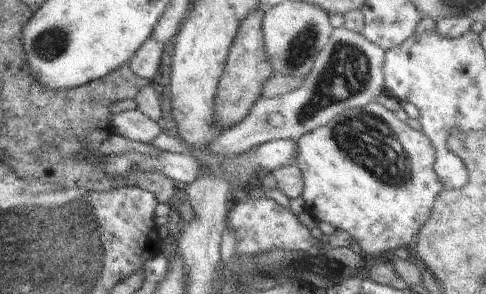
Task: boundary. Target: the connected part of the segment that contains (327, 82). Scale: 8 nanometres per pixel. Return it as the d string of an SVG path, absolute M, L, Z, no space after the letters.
M345 27L334 28L327 44L314 60L311 72L302 80L302 85L291 93L283 96L263 97L251 107L249 114L237 124L230 126L209 145L212 153L231 157L249 151L258 145L269 141L289 139L296 141L306 132L316 129L322 124L329 123L329 120L339 116L339 114L351 110L361 109L367 103L373 101L379 94L385 92L384 86L384 60L385 53L380 46L373 44L361 33L351 32Z

